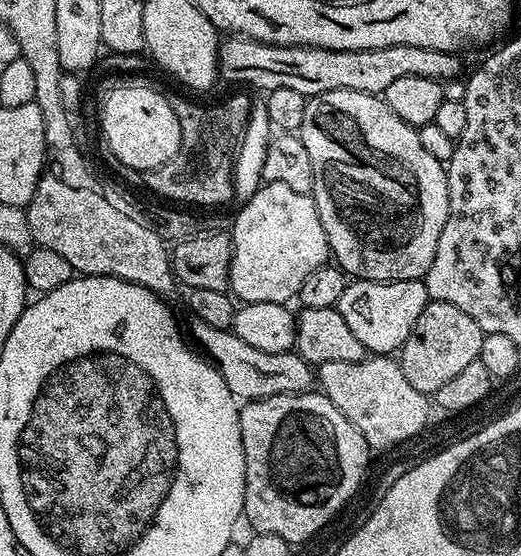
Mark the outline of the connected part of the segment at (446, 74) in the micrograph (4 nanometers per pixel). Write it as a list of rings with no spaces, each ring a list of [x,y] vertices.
[[[229,36],[220,47],[220,77],[241,81],[256,89],[267,91],[278,87],[294,87],[303,97],[317,97],[326,91],[362,91],[383,95],[390,83],[406,75],[449,83],[460,73],[459,52],[434,51],[431,47],[382,47],[366,51],[330,51],[267,45],[249,37]]]

